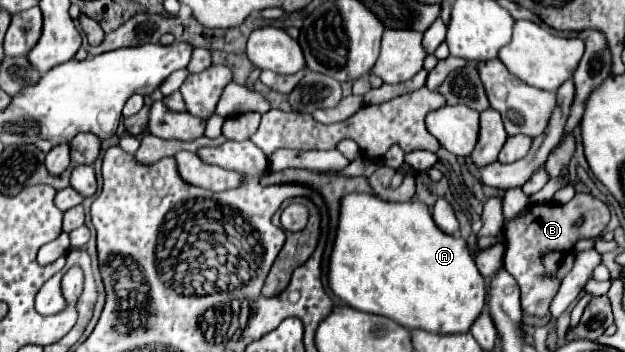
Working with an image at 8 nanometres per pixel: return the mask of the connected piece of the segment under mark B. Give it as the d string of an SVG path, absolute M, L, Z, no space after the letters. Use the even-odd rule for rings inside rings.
M587 192L575 194L573 200L567 204L555 204L555 202L529 204L521 214L517 214L511 220L505 220L503 266L507 268L509 274L515 276L521 288L521 306L525 314L539 316L539 318L549 314L549 302L553 300L559 288L557 272L565 254L569 254L579 240L599 236L607 224L609 224L607 204ZM579 216L585 218L581 226L577 226Z

